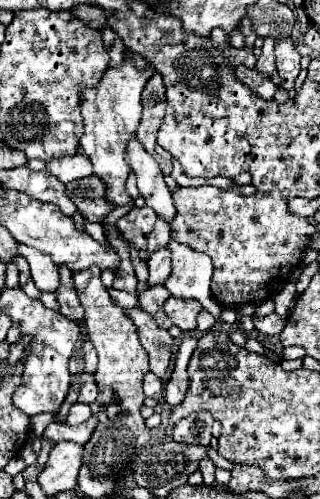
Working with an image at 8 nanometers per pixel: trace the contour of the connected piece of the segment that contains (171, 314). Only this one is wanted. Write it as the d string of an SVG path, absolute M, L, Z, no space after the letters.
M170 296L164 304L164 312L172 320L174 326L178 326L182 332L196 330L196 316L200 312L198 300L186 300L186 298L174 298Z

